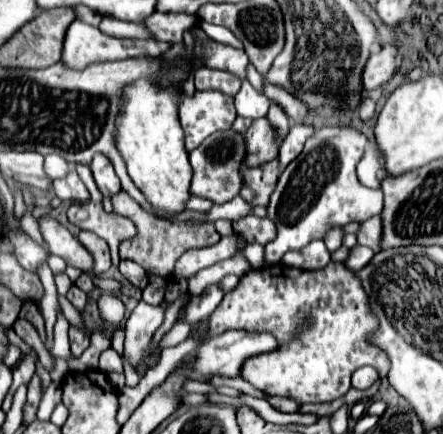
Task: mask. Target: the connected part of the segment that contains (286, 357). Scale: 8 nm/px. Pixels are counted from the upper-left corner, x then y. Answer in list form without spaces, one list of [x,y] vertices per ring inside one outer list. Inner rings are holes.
[[[331,261],[325,269],[317,269],[317,271],[293,269],[283,263],[263,269],[251,269],[239,279],[235,289],[225,293],[223,301],[209,317],[209,323],[211,323],[211,335],[219,335],[229,329],[273,333],[281,341],[281,347],[277,351],[247,359],[243,363],[241,375],[257,389],[265,391],[267,395],[289,397],[295,399],[299,405],[333,401],[337,397],[343,397],[349,391],[353,371],[359,367],[372,366],[379,374],[389,372],[389,361],[385,353],[373,347],[371,343],[367,343],[365,339],[367,333],[371,333],[377,327],[377,319],[373,317],[369,307],[369,297],[365,295],[355,273],[351,273],[343,263]],[[303,319],[313,321],[313,327],[309,331],[303,329]]]

